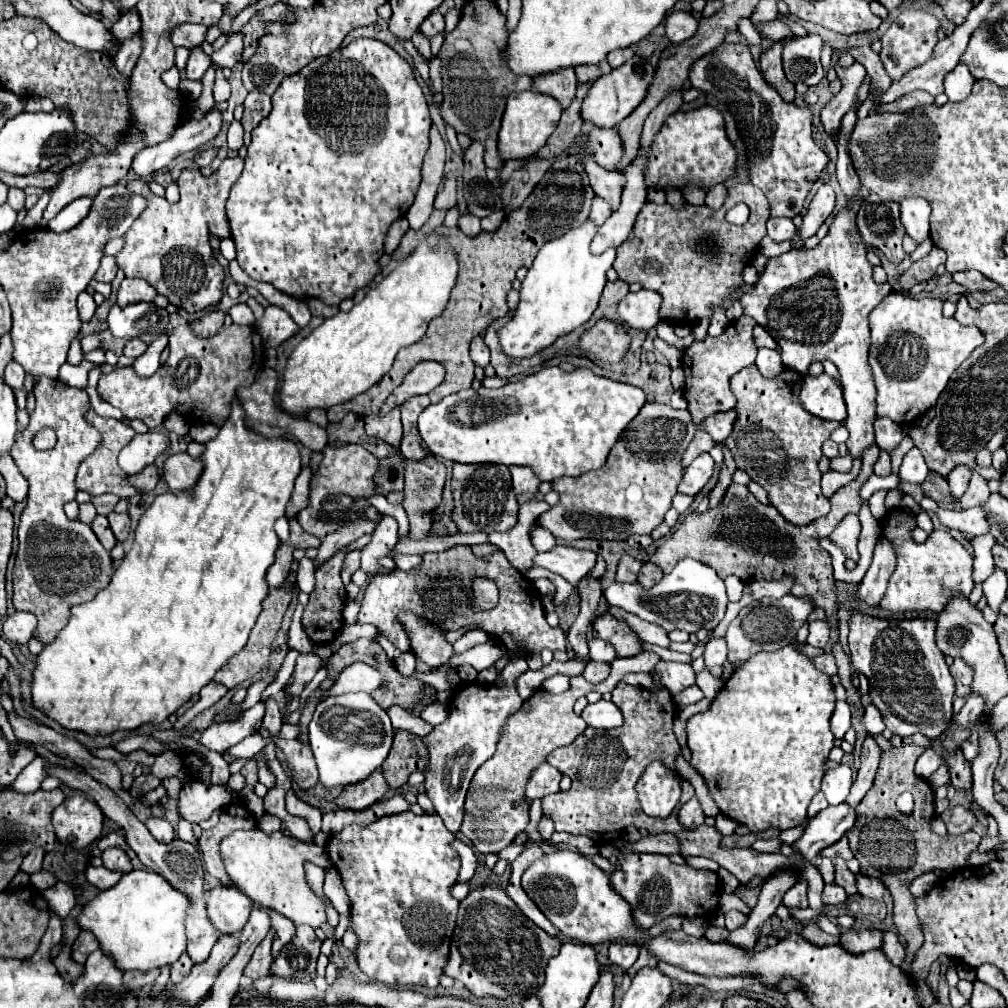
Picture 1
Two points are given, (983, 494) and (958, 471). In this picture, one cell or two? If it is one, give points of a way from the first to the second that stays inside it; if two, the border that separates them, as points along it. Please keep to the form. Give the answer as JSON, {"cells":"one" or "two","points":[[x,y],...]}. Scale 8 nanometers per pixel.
{"cells":"two","points":[[956,502],[958,502],[965,495],[965,492],[969,487],[969,483],[972,476],[972,469]]}

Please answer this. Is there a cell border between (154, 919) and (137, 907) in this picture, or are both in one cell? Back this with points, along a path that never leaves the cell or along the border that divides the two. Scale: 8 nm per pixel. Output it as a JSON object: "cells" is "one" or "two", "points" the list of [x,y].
{"cells":"one","points":[[146,912]]}

